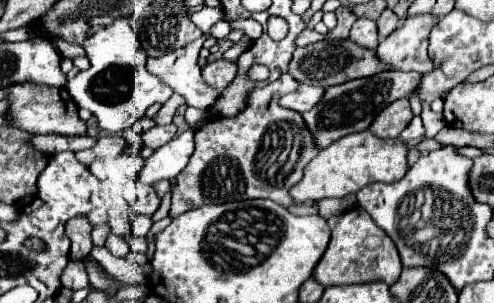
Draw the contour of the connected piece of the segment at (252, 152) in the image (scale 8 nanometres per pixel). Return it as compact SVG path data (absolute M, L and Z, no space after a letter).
M285 74L277 82L269 82L263 88L255 88L249 96L245 110L241 110L241 114L211 120L201 130L197 130L195 154L191 156L185 170L181 170L181 174L176 177L172 190L171 210L169 210L171 218L177 218L183 212L199 208L203 204L225 204L225 202L249 200L249 198L269 198L285 208L295 204L295 200L289 196L289 190L303 178L305 166L319 152L313 146L313 136L309 134L309 130L305 130L305 122L303 122L301 114L297 114L293 110L285 110L277 104L283 94L297 90L297 86L299 86L297 80L289 74Z

